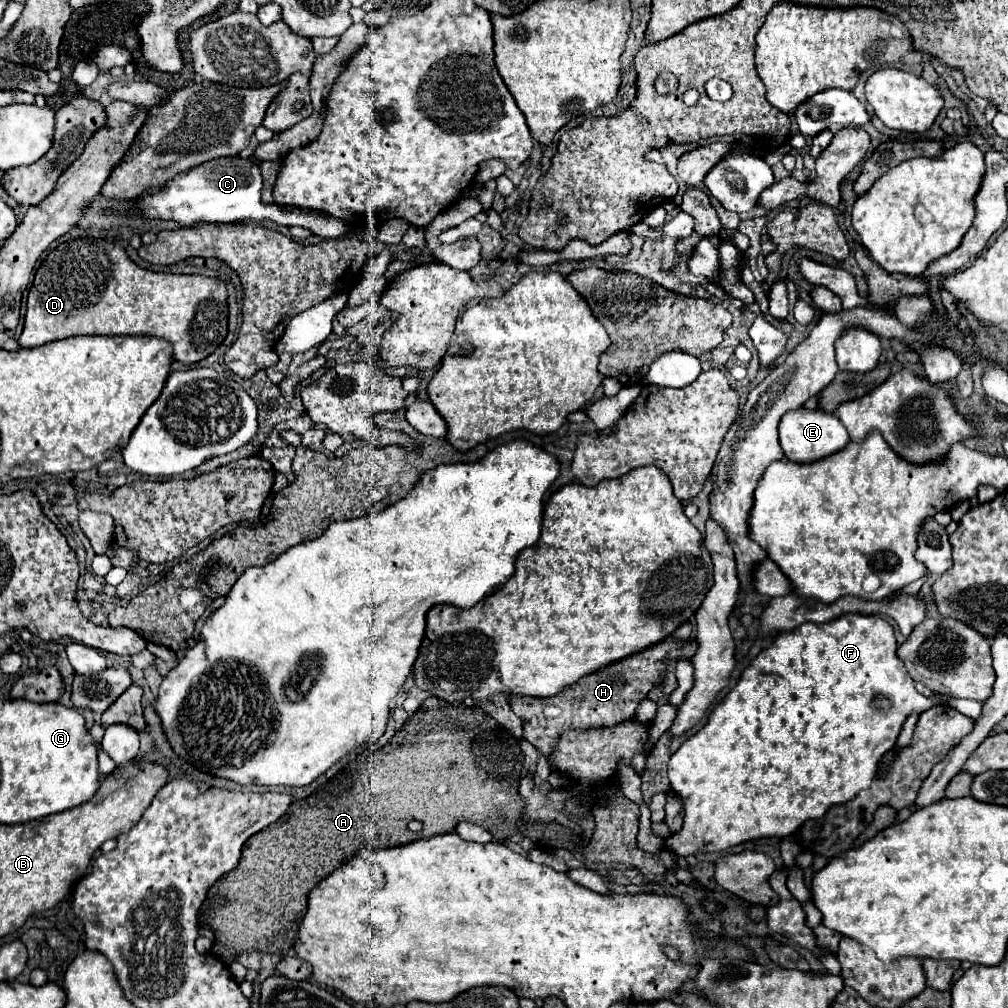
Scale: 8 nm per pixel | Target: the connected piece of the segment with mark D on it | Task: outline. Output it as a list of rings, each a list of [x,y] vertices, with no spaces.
[[[72,238],[58,244],[36,270],[28,292],[28,308],[24,330],[18,338],[22,348],[34,348],[52,340],[62,340],[78,334],[148,334],[166,338],[174,344],[174,360],[196,364],[210,356],[228,334],[228,292],[220,278],[200,274],[170,274],[152,272],[134,264],[120,244],[102,238]]]

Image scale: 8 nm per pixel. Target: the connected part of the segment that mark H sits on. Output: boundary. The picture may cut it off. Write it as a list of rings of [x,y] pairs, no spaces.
[[[668,636],[666,640],[648,646],[632,656],[626,656],[610,666],[604,666],[584,678],[580,678],[576,684],[566,686],[562,692],[548,696],[548,698],[526,698],[526,696],[510,696],[506,694],[506,700],[510,700],[510,708],[514,708],[514,714],[522,718],[524,722],[524,740],[528,740],[532,746],[536,746],[544,758],[550,758],[552,748],[558,744],[562,732],[574,728],[574,730],[594,730],[594,728],[610,728],[614,724],[620,724],[624,720],[630,720],[638,708],[638,704],[648,696],[650,690],[656,686],[662,686],[666,680],[668,664],[674,660],[690,660],[696,652],[694,640],[678,640],[674,636]]]

